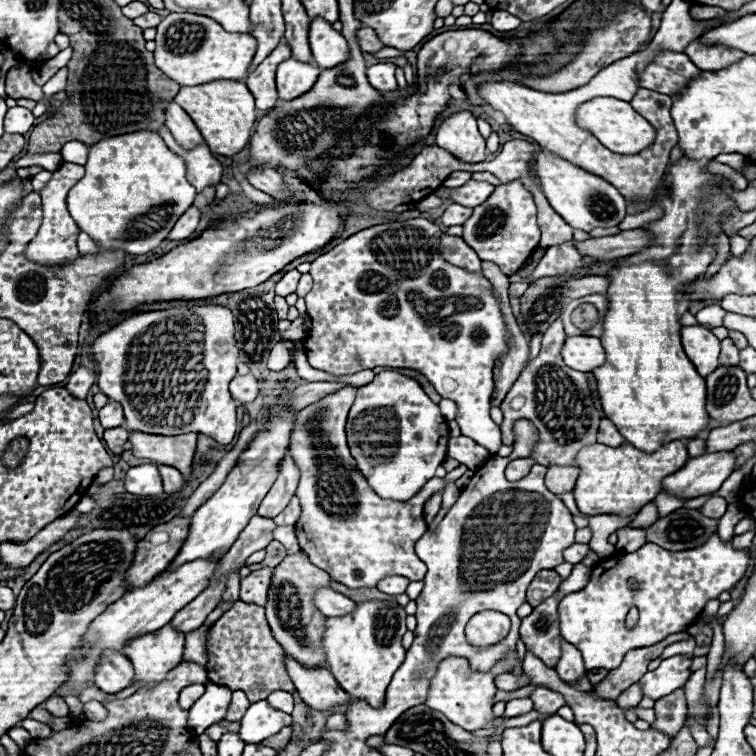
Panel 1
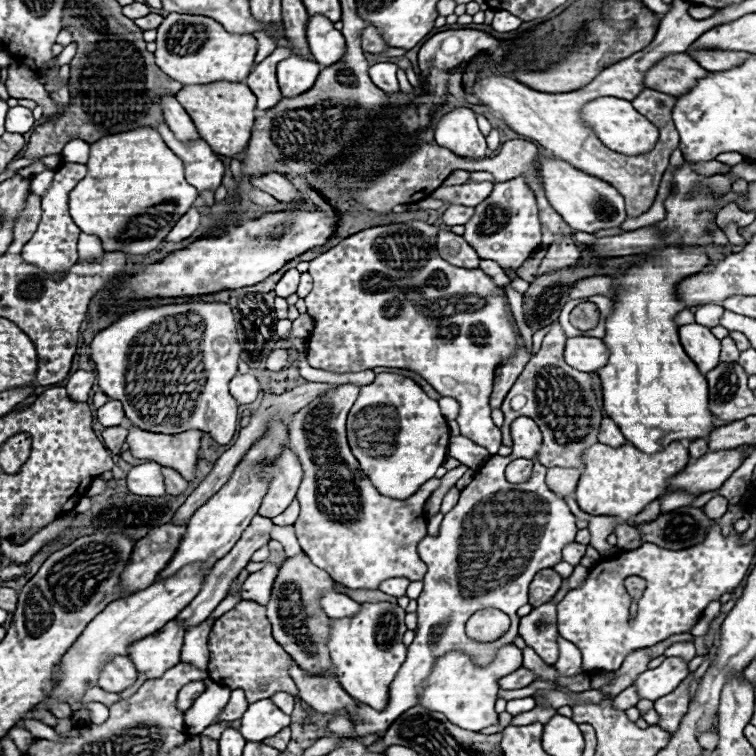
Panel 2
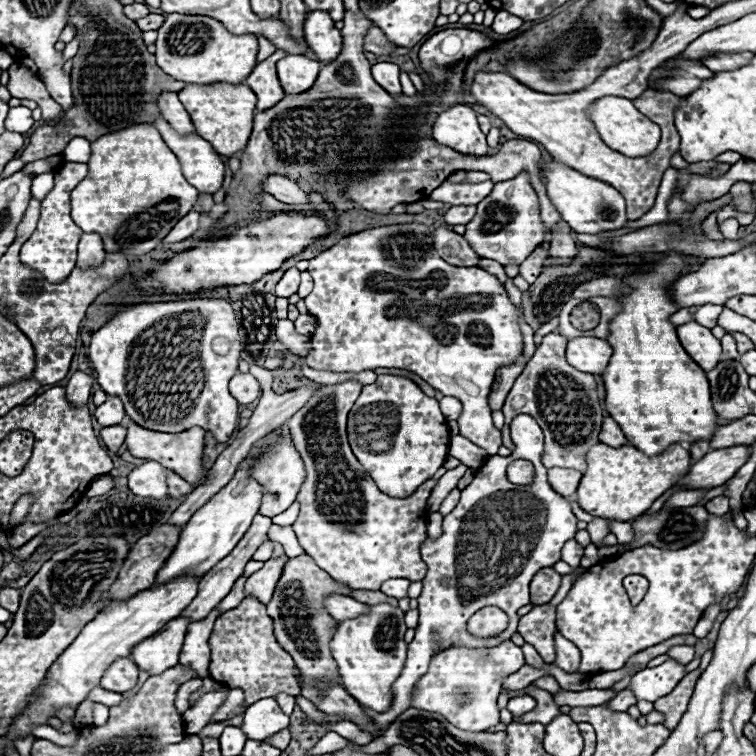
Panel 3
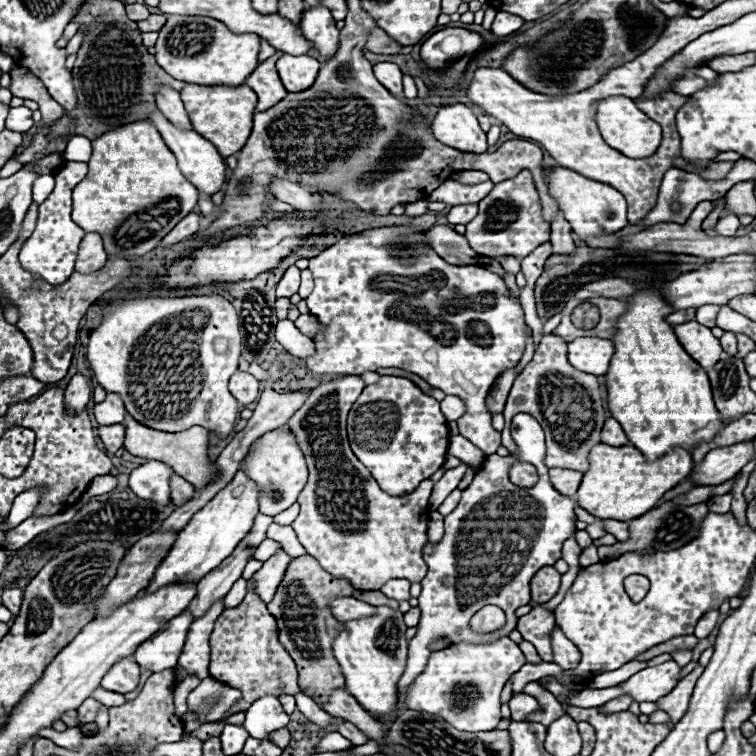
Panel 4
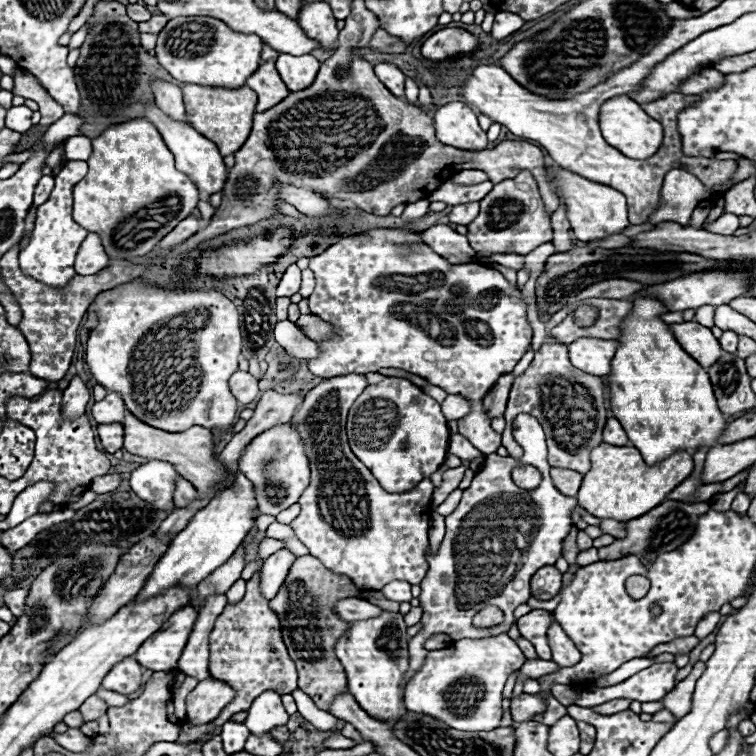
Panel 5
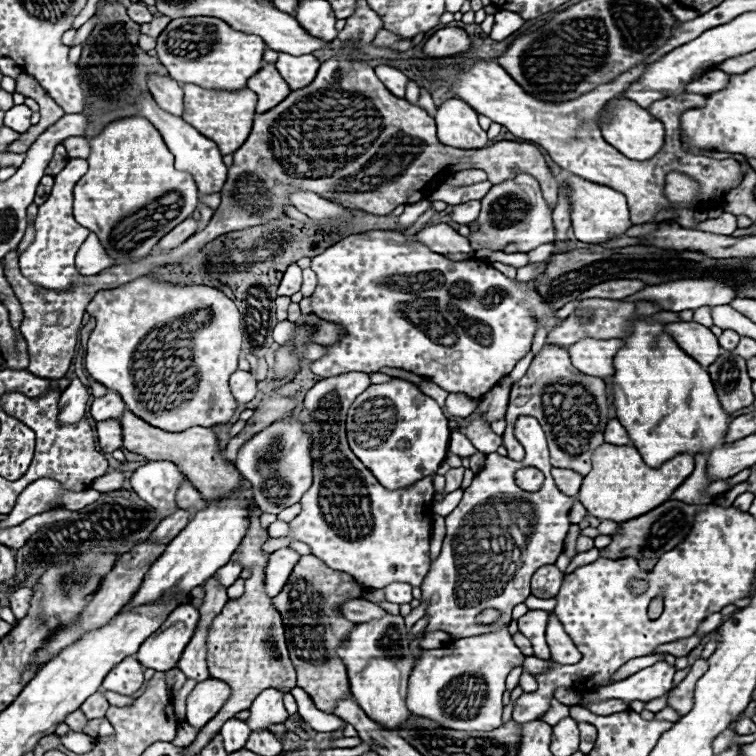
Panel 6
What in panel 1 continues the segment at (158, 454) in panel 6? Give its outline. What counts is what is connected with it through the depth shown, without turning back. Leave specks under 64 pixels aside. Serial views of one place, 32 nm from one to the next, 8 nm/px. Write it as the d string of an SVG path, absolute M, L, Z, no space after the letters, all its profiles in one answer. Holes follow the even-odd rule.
M132 432L132 452L138 458L150 458L154 462L174 466L182 472L182 476L190 476L192 470L192 456L196 450L196 432L180 434L180 436L158 436L158 434L144 434Z

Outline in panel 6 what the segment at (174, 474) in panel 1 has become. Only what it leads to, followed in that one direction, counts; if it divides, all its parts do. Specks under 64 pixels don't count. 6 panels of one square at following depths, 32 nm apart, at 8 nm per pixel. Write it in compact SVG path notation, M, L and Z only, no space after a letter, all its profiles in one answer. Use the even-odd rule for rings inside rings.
M190 482L180 484L180 490L176 492L176 504L178 504L178 508L192 510L192 514L196 514L198 510L206 508L206 504L202 500L202 494Z

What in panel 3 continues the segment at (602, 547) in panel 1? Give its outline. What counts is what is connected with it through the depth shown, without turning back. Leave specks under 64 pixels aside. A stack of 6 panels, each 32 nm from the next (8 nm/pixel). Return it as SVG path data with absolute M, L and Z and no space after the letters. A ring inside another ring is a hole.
M594 518L590 524L587 525L586 530L590 532L590 536L592 536L592 544L598 548L598 546L602 546L602 540L610 534L610 522L612 522L612 518Z

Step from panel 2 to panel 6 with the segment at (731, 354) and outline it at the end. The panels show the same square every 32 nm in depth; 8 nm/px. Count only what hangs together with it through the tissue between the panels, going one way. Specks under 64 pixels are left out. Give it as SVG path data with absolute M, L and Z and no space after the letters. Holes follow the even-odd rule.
M724 330L718 340L720 340L720 346L722 346L724 350L736 350L736 344L738 344L740 336L738 336L734 330Z

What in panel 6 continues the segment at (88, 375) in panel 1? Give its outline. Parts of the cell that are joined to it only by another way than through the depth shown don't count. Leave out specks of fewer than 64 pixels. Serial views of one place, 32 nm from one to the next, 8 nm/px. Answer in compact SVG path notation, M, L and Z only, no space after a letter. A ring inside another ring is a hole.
M74 378L60 396L60 416L58 416L60 422L62 424L78 422L86 414L88 400L90 400L88 388L78 378Z

